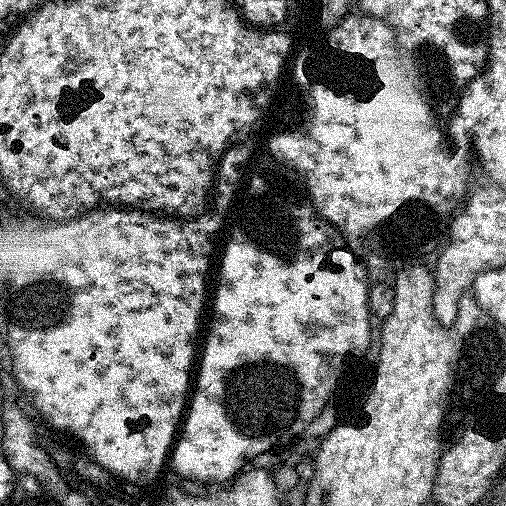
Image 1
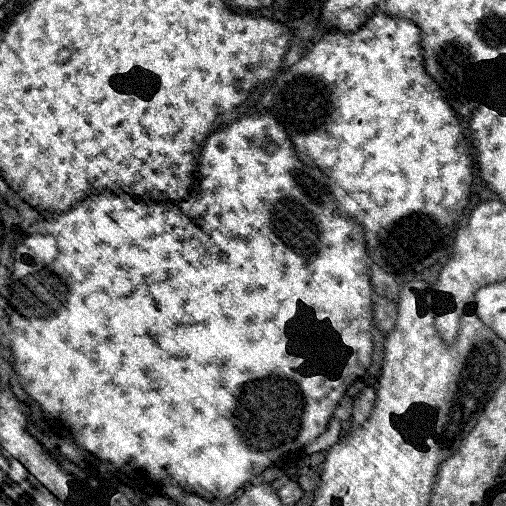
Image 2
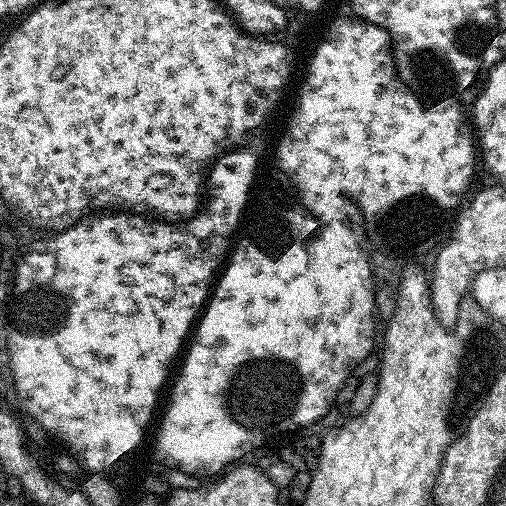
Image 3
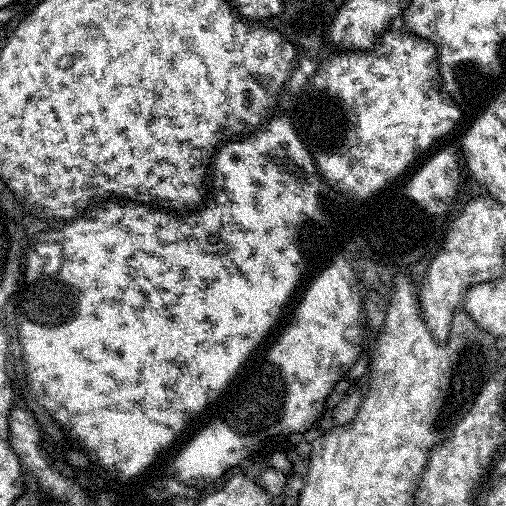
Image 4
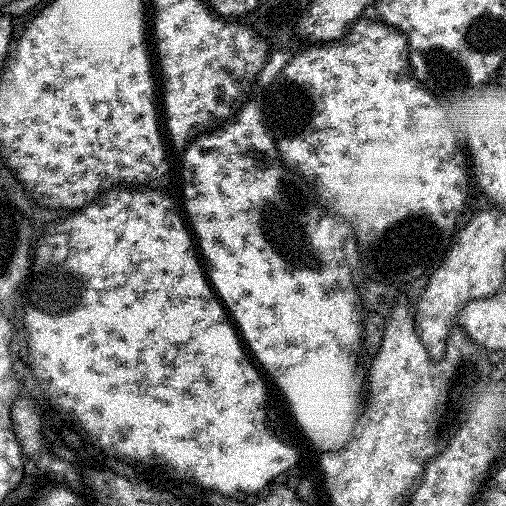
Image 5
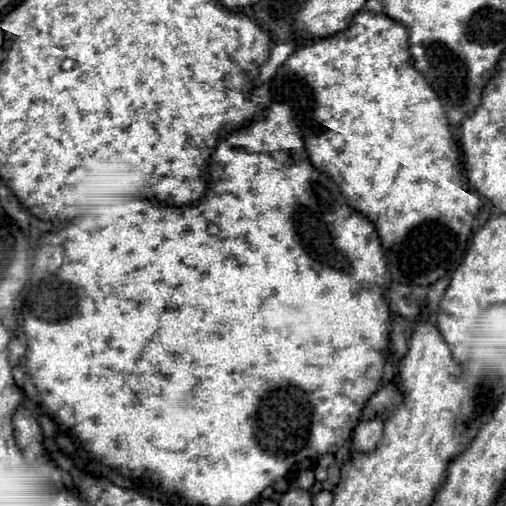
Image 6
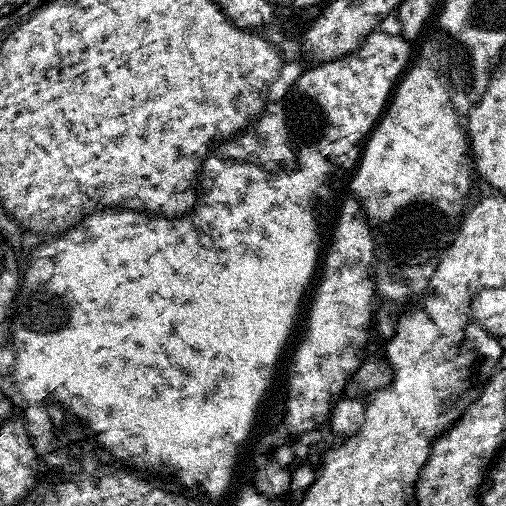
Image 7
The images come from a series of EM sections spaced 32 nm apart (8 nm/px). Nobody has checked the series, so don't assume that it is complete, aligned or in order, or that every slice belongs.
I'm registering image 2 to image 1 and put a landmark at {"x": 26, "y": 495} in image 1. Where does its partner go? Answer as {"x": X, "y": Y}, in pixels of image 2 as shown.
{"x": 14, "y": 480}

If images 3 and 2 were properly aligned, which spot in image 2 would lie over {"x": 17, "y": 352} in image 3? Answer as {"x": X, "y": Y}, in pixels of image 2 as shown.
{"x": 20, "y": 336}

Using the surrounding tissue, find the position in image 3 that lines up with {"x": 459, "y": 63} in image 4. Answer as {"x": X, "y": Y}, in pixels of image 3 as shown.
{"x": 415, "y": 51}

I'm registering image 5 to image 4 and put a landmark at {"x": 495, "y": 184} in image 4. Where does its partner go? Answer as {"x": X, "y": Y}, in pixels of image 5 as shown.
{"x": 502, "y": 195}

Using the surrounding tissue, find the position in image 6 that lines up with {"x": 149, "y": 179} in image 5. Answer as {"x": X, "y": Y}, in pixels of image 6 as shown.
{"x": 139, "y": 189}

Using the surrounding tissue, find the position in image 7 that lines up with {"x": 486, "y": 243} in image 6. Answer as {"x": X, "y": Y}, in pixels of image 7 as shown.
{"x": 477, "y": 224}

